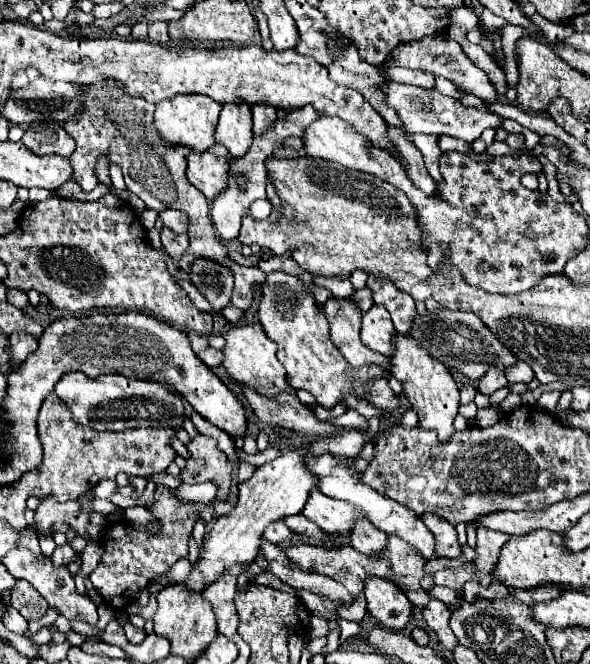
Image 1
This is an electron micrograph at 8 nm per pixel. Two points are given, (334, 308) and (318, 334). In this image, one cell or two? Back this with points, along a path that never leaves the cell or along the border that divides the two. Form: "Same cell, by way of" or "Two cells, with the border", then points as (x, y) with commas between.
Two cells, with the border (320, 306), (329, 322), (330, 338), (340, 349), (341, 355), (344, 355), (350, 366), (360, 367), (368, 364), (377, 364), (390, 369)

